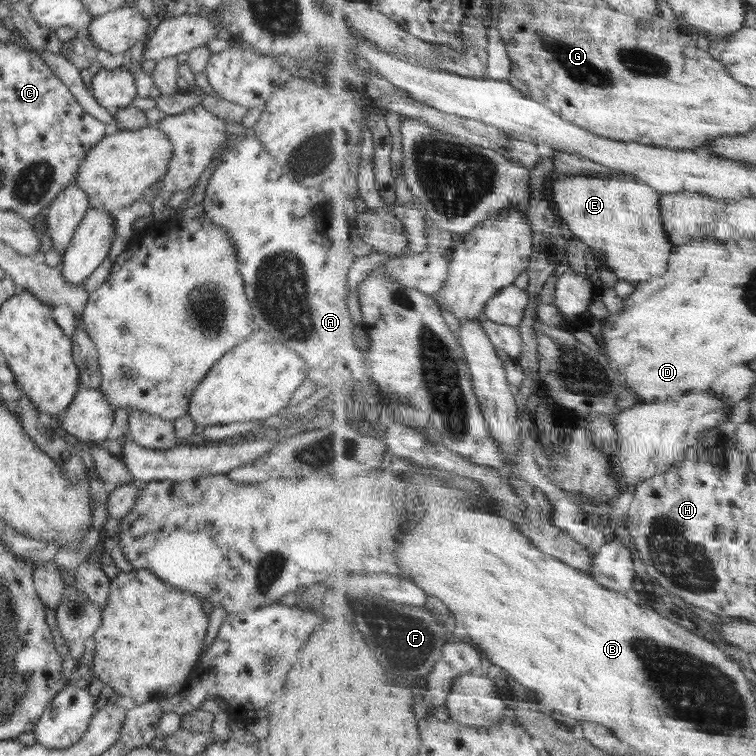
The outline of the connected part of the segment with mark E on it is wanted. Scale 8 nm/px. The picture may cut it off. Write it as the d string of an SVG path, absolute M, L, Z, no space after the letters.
M631 174L568 175L562 178L554 176L551 199L556 213L569 226L572 237L583 240L592 248L602 250L607 256L608 268L618 272L624 280L637 285L662 276L669 269L670 258L674 252L674 243L670 233L666 231L663 217L663 196L664 194L652 188L652 185L639 181Z

